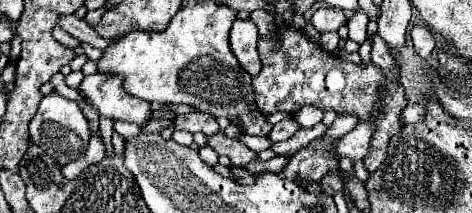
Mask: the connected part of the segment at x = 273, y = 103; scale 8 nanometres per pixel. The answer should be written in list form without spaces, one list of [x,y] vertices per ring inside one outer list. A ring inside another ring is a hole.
[[[280,27],[284,31],[282,45],[274,51],[274,39],[260,41],[258,51],[262,59],[262,71],[252,79],[254,97],[262,113],[298,113],[304,105],[316,105],[318,109],[334,109],[338,115],[352,113],[360,121],[372,119],[376,123],[376,133],[370,141],[370,151],[364,157],[366,171],[372,173],[386,159],[386,147],[392,135],[402,129],[402,109],[408,99],[404,87],[396,81],[386,81],[384,73],[376,65],[354,65],[332,53],[326,53],[322,47],[308,41],[298,29]]]

